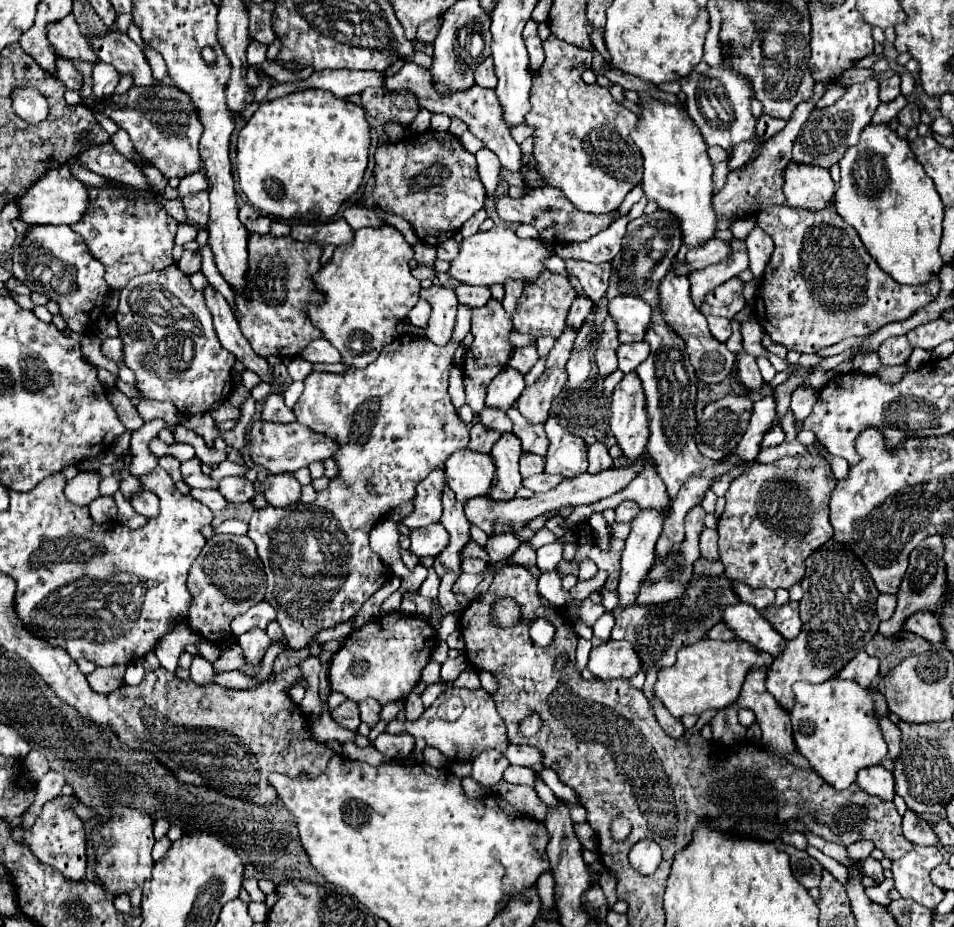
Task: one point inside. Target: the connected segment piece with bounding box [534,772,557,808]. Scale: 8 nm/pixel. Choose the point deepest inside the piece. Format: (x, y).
(544, 792)

